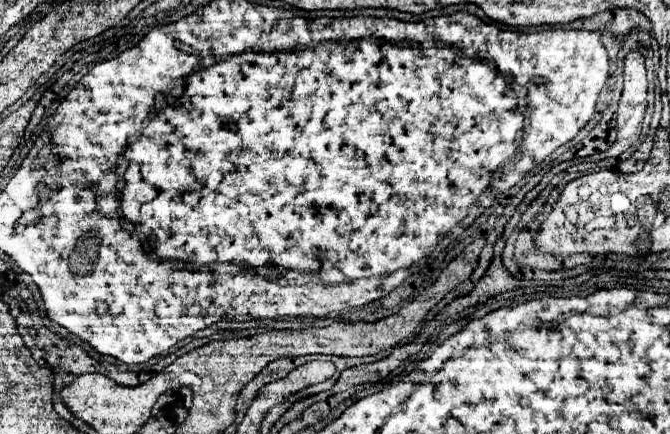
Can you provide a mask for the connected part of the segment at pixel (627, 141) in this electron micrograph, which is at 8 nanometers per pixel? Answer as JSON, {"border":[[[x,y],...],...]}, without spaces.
{"border":[[[633,49],[625,57],[623,79],[625,79],[625,87],[619,99],[619,109],[617,109],[617,139],[607,151],[585,157],[585,161],[601,161],[607,157],[619,157],[623,151],[627,151],[631,145],[639,141],[641,121],[647,109],[645,61],[639,49]]]}

